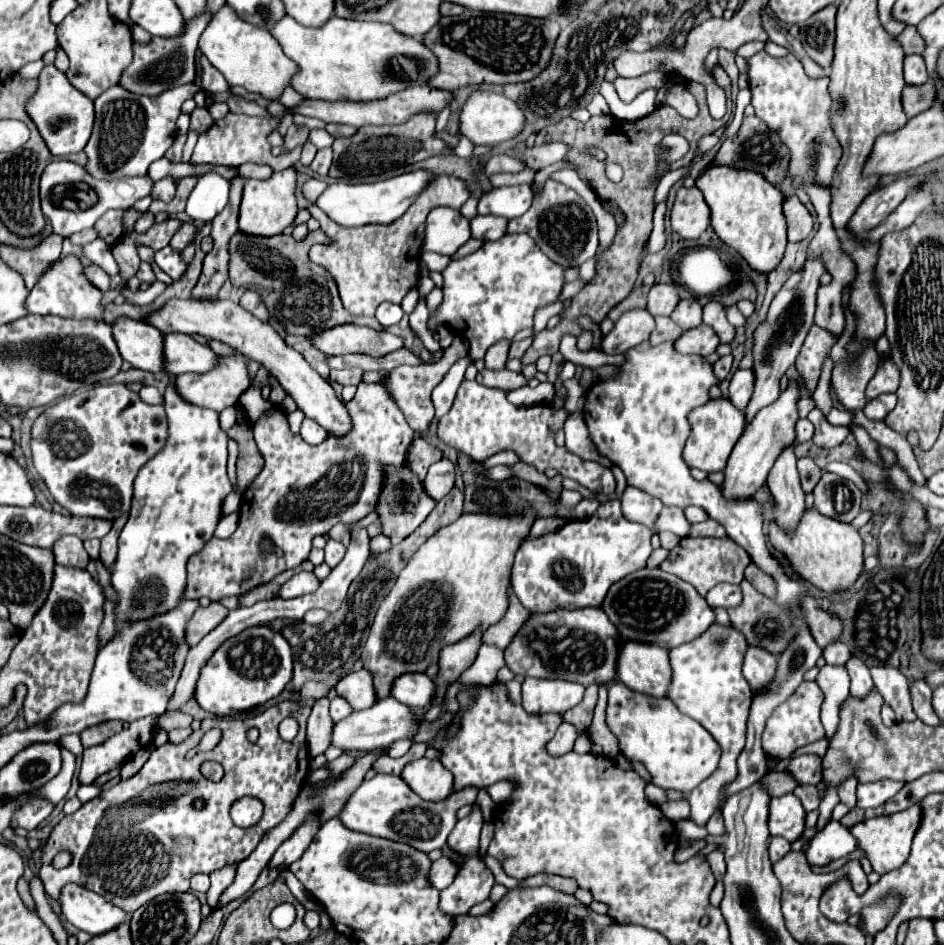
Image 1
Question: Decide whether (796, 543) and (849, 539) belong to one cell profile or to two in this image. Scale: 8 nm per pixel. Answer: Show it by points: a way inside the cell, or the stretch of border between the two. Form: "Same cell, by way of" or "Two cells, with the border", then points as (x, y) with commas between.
Same cell, by way of (823, 544)

